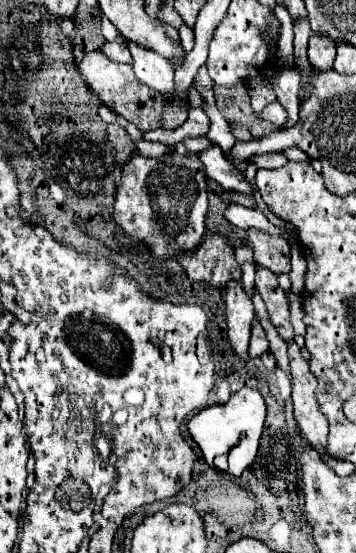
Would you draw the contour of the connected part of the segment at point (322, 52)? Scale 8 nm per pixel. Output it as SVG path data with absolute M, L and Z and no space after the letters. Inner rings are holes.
M316 34L310 36L308 60L310 60L314 70L320 70L320 72L332 70L334 56L336 56L336 44L334 42L328 42L326 38L316 38Z

